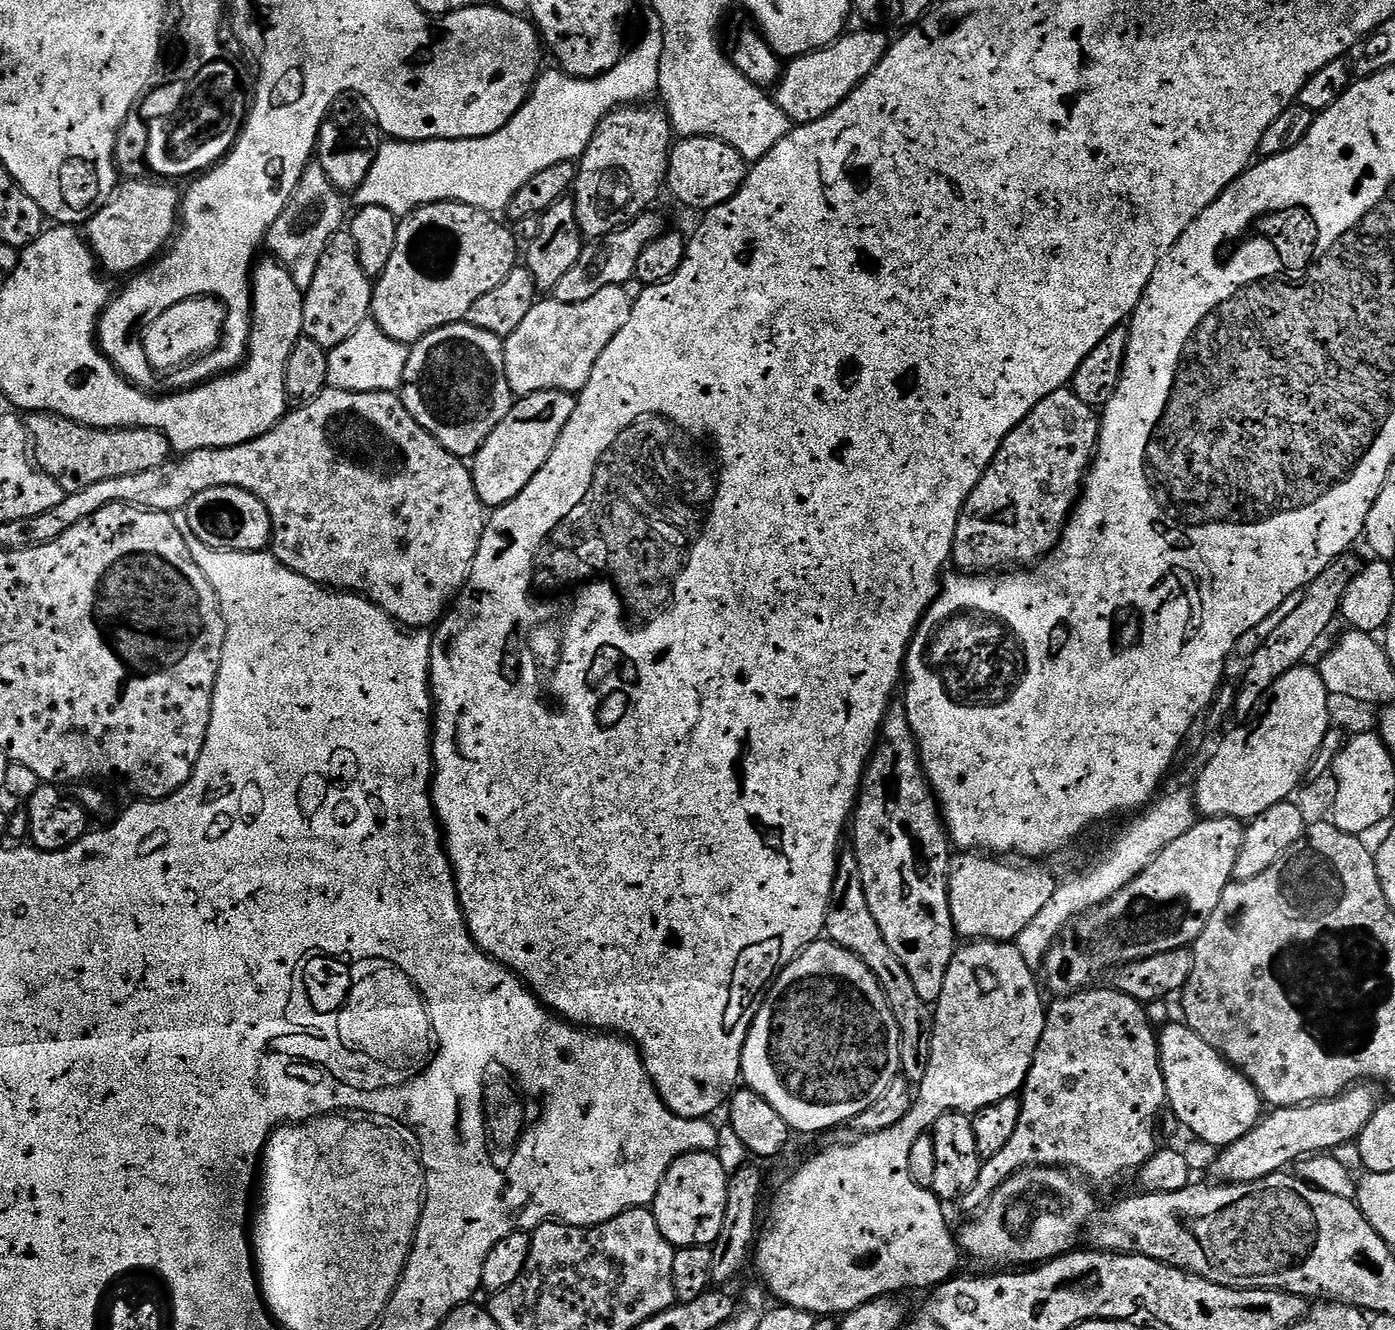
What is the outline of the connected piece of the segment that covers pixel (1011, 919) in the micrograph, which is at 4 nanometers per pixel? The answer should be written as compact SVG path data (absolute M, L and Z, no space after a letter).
M964 850L956 855L953 855L948 861L948 897L950 898L950 914L954 922L954 930L956 931L957 937L964 942L991 942L993 944L1015 942L1019 935L1022 934L1022 930L1025 930L1026 926L1028 926L1030 922L1033 922L1034 918L1041 913L1046 902L1049 902L1050 898L1054 897L1058 887L1058 880L1052 877L1051 870L1044 865L1047 864L1044 862L1016 862L1020 864L1011 864L1011 862L1008 861L1011 859L997 858L992 854L977 854L972 850Z

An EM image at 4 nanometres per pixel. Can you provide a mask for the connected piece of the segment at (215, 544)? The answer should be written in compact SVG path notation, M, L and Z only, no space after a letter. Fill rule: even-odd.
M215 488L202 490L188 503L190 530L206 546L223 552L259 552L269 547L272 539L272 519L254 494L241 488Z

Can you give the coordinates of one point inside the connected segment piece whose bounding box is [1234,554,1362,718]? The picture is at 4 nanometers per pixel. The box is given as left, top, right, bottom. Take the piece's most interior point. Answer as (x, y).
(1286, 649)

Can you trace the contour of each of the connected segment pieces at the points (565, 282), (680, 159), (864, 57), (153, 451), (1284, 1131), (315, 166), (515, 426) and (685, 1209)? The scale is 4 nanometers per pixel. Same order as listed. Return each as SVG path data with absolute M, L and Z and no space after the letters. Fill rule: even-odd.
M649 210L643 216L620 228L616 232L611 232L599 242L589 243L582 250L578 262L574 262L573 268L566 273L566 278L558 282L554 298L558 302L573 304L574 302L586 302L586 298L594 298L598 290L606 290L606 286L621 286L628 279L635 277L636 267L638 266L638 254L654 242L666 231L666 224L656 210Z
M685 136L673 143L672 150L668 154L666 188L667 191L672 191L672 196L678 203L685 204L688 208L711 210L717 208L719 204L726 203L744 185L744 179L748 177L749 167L749 161L744 160L742 154L738 154L738 150L734 150L734 146L730 146L718 138Z
M880 30L860 31L864 32L849 31L826 48L820 48L817 52L807 52L805 56L787 61L784 77L774 89L774 99L777 106L791 118L793 125L809 124L826 118L876 69L878 62L882 62L882 58L888 52L889 37L884 37L885 33Z
M34 412L27 417L26 427L30 437L30 452L41 472L60 483L65 493L86 490L94 482L106 482L106 478L126 478L126 474L142 474L142 470L154 470L173 455L168 437L153 428L91 428L52 412Z
M1353 1086L1341 1096L1332 1100L1318 1100L1315 1104L1301 1104L1298 1108L1278 1108L1268 1113L1261 1119L1256 1127L1251 1128L1238 1142L1219 1149L1216 1161L1213 1162L1210 1172L1216 1175L1217 1181L1225 1184L1249 1184L1275 1172L1287 1169L1287 1164L1295 1165L1301 1158L1311 1157L1313 1154L1328 1154L1334 1148L1343 1144L1351 1144L1357 1139L1360 1132L1370 1122L1378 1107L1378 1099L1368 1086Z
M309 163L286 210L268 231L267 251L272 251L269 253L287 270L290 278L294 278L294 286L301 290L306 290L310 282L314 282L314 274L318 271L318 262L322 262L326 246L345 227L344 200L330 178L326 178L326 170L322 170L320 163Z
M535 392L513 403L506 418L494 426L470 464L472 481L485 509L500 508L522 494L530 478L534 478L546 458L550 458L562 430L566 430L566 422L570 422L570 414L574 414L575 405L576 396L570 392Z
M691 1152L673 1162L650 1205L654 1222L658 1222L658 1230L662 1230L662 1238L666 1238L666 1242L670 1242L675 1249L712 1245L718 1238L718 1230L722 1230L722 1218L726 1214L728 1177L729 1174L722 1168L716 1152Z

